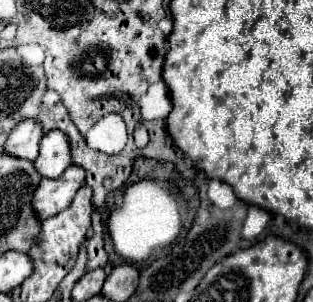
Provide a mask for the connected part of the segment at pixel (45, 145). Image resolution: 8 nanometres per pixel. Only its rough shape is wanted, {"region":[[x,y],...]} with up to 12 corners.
{"region":[[60,130],[40,140],[34,168],[58,178],[70,166],[68,138]]}

